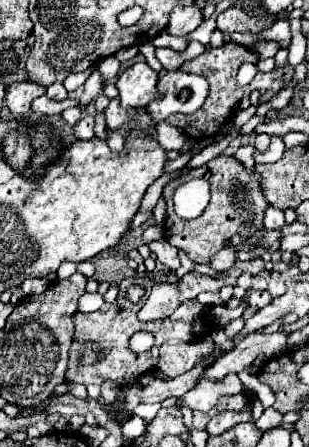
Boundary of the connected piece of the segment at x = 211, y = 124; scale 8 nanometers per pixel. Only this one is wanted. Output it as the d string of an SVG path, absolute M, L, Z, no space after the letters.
M227 43L227 45L223 45L223 47L211 47L211 49L205 51L203 55L191 59L191 61L185 61L185 63L183 63L185 71L203 75L203 77L209 81L209 95L207 95L207 99L205 99L205 103L203 103L203 107L201 107L199 111L195 111L193 115L171 115L171 117L167 117L167 123L171 123L173 127L181 129L185 135L189 135L189 137L193 137L193 139L215 137L215 135L221 131L221 127L223 127L223 125L231 119L231 115L235 113L237 103L239 103L243 97L247 97L247 95L251 93L251 89L267 89L267 87L271 85L271 81L275 81L275 79L281 77L281 75L285 77L285 85L287 85L287 83L291 81L291 77L293 77L293 67L291 67L291 65L285 65L283 69L273 71L273 73L257 73L257 77L255 77L249 85L241 87L241 85L237 85L235 75L237 75L239 65L243 65L245 61L257 65L257 63L259 63L259 57L257 57L257 53L253 53L251 49L245 49L243 45L237 45L237 43Z

